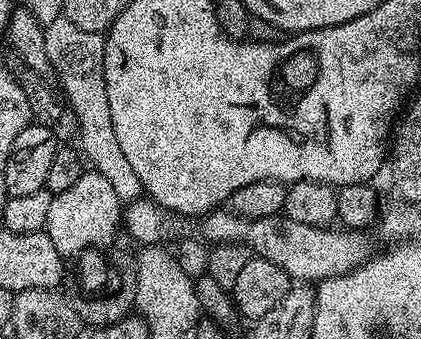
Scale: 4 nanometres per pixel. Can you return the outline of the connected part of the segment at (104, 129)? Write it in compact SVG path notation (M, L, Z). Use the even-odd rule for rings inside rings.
M56 17L54 22L45 26L45 47L46 55L56 75L60 75L64 91L70 101L69 108L74 108L74 113L78 117L80 123L80 142L78 147L83 153L85 160L93 167L95 172L109 180L113 185L114 191L117 192L121 204L129 205L134 200L139 200L143 196L141 180L134 172L134 167L130 167L126 155L122 152L122 145L118 141L118 137L114 135L114 123L110 114L110 101L106 94L106 79L104 65L104 38L103 34L84 31L80 27L70 22L68 17Z

